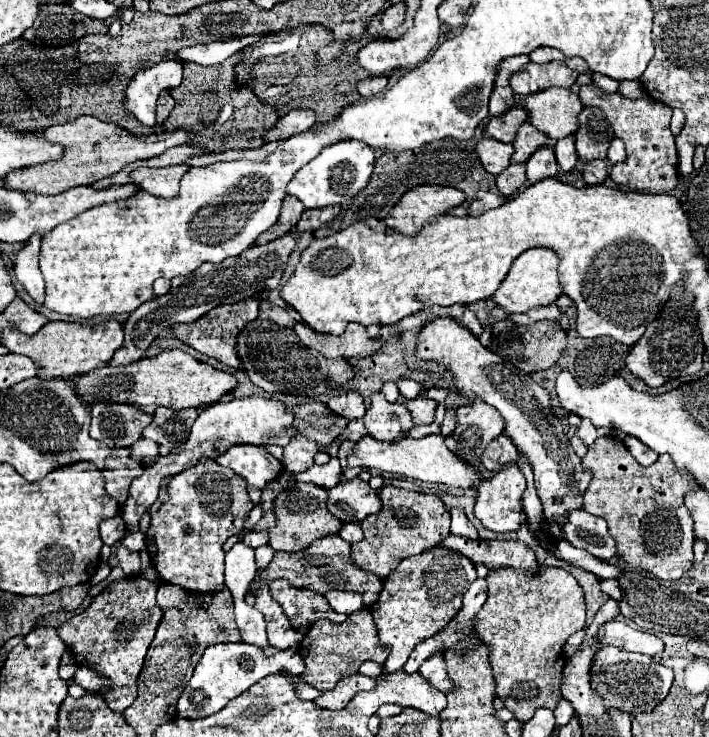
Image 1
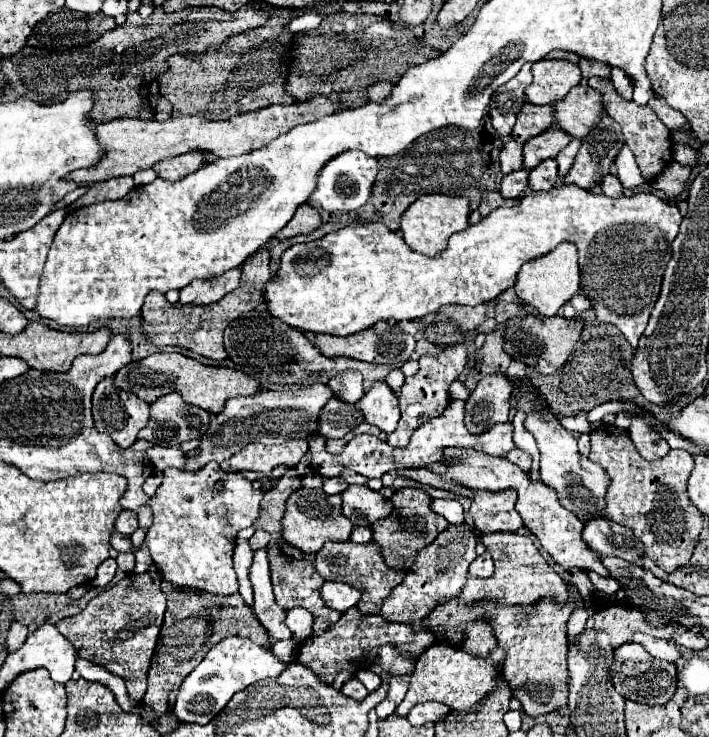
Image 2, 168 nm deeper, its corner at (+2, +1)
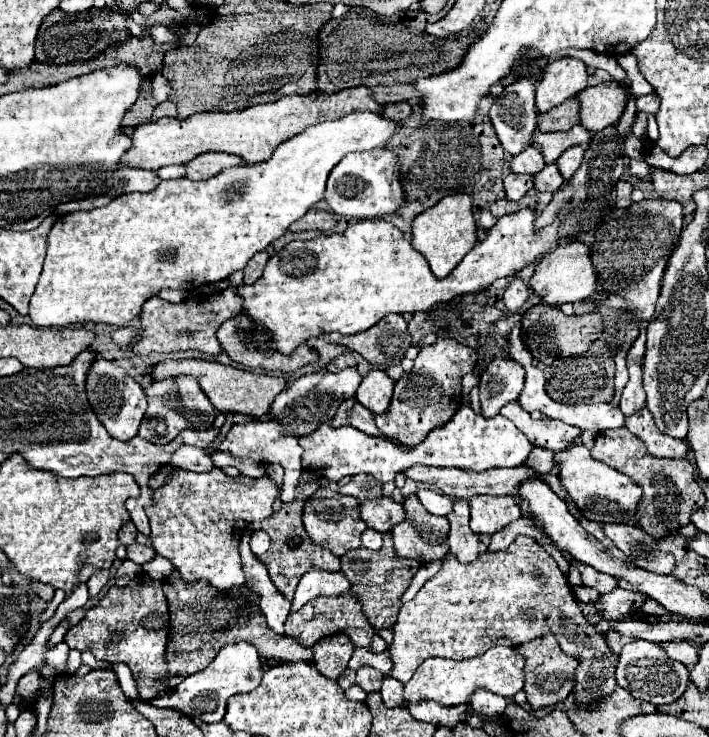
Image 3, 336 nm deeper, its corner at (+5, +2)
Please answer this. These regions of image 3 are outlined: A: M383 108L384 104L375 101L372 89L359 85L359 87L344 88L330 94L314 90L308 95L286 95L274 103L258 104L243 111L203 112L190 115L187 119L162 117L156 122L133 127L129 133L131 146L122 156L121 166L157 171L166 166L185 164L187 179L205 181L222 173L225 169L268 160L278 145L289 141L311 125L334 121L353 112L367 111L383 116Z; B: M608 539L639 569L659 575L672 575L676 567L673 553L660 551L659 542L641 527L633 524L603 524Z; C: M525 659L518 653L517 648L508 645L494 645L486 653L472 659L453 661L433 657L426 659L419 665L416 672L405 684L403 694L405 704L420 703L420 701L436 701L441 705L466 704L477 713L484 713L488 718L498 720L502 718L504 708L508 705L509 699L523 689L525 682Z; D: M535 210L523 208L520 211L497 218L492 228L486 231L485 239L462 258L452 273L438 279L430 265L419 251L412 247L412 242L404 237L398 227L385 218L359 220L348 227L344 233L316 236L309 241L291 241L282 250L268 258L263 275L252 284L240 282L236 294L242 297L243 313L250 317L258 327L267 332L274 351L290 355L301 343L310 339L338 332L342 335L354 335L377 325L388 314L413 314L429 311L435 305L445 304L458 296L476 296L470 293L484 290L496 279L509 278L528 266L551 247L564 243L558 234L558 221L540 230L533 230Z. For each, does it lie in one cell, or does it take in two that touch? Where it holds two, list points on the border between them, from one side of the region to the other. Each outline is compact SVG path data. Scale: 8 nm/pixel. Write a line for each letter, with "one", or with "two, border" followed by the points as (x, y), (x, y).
A: two, border (247, 163), (237, 154), (209, 151), (198, 154), (185, 164)
B: one
C: two, border (508, 700), (485, 687), (478, 687), (469, 696), (467, 703)
D: one

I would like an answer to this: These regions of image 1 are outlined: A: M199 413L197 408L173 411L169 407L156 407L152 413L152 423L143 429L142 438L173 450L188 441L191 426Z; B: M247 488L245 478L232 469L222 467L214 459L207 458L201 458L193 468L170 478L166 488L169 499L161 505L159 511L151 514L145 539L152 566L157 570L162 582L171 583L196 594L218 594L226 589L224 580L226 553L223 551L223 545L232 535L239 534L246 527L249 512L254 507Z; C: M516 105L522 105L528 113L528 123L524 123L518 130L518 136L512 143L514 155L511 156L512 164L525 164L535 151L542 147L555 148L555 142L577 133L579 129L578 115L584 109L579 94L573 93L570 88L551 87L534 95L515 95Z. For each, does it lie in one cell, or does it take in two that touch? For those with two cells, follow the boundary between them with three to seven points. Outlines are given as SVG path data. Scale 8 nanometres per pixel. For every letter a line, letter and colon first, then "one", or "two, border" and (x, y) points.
A: one
B: one
C: two, border (528, 122), (542, 131), (555, 141)

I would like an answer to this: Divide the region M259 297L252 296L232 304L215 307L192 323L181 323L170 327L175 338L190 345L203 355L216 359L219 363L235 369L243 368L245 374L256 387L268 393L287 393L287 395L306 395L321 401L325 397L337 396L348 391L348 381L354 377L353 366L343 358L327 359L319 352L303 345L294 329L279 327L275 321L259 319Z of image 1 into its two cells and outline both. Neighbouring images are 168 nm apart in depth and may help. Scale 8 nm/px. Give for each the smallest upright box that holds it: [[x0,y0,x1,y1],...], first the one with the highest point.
[[170,296,259,369],[237,319,354,401]]

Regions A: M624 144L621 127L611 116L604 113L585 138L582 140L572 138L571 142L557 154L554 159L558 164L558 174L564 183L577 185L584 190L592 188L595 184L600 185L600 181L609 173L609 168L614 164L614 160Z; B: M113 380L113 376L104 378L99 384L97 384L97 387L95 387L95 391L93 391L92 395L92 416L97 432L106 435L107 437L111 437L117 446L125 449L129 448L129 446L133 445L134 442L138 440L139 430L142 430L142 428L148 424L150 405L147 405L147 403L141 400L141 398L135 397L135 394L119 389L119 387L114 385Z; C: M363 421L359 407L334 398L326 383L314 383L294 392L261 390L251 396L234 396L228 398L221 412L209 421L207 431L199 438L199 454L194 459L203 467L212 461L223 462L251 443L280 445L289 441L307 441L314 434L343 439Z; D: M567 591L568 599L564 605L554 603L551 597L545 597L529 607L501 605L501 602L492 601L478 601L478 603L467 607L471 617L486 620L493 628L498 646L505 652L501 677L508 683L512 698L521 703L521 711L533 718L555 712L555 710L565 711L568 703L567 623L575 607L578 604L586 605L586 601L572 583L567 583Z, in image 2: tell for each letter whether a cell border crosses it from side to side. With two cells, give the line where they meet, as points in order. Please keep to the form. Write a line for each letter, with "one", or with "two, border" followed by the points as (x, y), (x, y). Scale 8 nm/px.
A: two, border (582, 140), (568, 171), (562, 179)
B: one
C: two, border (333, 397), (319, 411), (316, 421), (318, 433)
D: one

